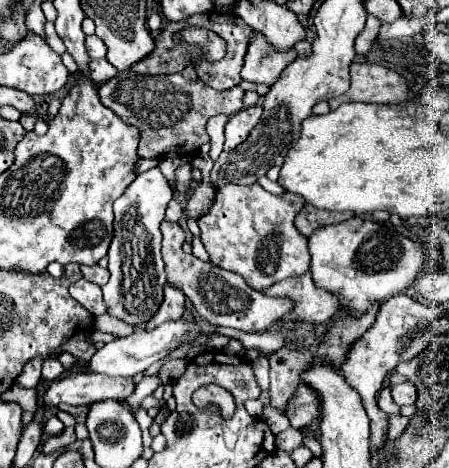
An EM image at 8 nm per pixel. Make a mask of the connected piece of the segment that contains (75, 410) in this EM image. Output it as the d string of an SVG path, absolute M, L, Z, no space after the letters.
M67 404L59 405L59 410L67 411L69 415L73 415L77 423L85 423L85 417L87 417L87 409L89 409L89 407L75 407Z

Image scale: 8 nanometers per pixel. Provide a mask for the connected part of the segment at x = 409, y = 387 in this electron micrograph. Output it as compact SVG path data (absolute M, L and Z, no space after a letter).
M405 381L401 385L391 387L391 395L397 405L413 405L417 401L417 389L411 381Z

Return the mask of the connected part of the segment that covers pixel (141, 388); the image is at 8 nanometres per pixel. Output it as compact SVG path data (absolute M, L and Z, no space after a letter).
M143 377L141 383L139 383L139 385L135 387L135 391L131 393L131 397L125 399L125 403L127 403L129 407L133 407L133 411L137 413L137 411L141 409L141 401L143 401L149 393L153 393L153 391L157 389L157 385L159 385L159 379L157 379L157 377Z

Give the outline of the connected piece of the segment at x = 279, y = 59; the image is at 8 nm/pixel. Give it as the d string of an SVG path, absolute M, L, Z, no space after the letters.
M253 31L241 69L241 79L273 85L279 73L295 59L295 55L295 49L279 51L271 43L267 43L267 39L259 31Z

